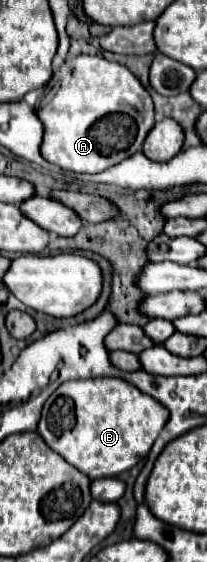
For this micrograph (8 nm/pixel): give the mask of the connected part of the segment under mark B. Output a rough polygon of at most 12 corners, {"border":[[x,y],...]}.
{"border":[[114,377],[70,381],[38,433],[92,479],[148,455],[168,409]]}

